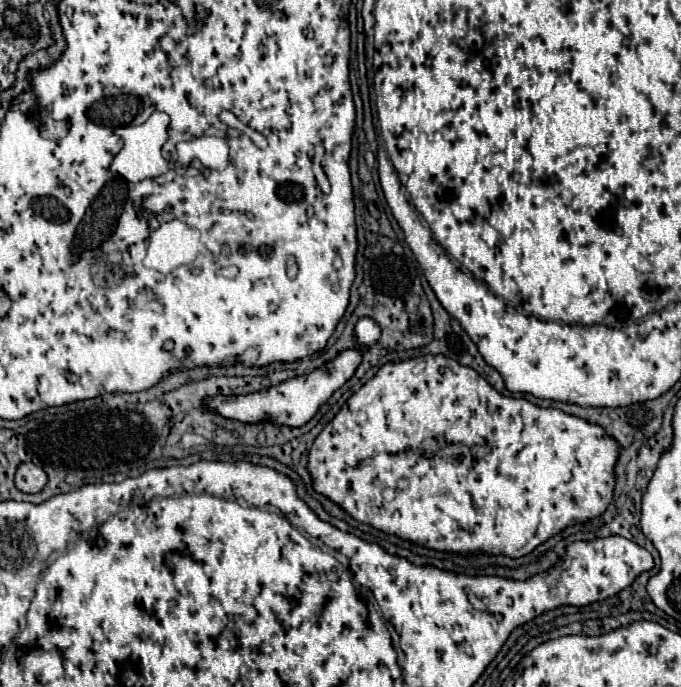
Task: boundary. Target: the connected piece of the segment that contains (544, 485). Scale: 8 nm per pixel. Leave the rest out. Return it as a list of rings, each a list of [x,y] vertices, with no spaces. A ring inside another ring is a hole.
[[[427,354],[419,358],[409,358],[401,362],[387,362],[379,368],[379,372],[365,382],[337,412],[337,416],[321,430],[309,450],[309,464],[307,470],[311,472],[313,490],[327,496],[331,502],[341,506],[351,518],[357,522],[369,524],[381,532],[395,534],[405,538],[417,546],[425,546],[437,552],[451,552],[459,556],[473,556],[473,554],[493,554],[493,556],[509,556],[509,558],[523,558],[531,554],[539,544],[547,542],[567,526],[585,524],[597,516],[601,516],[607,506],[611,504],[611,496],[615,490],[615,464],[619,460],[621,444],[611,438],[603,426],[591,424],[585,418],[565,414],[557,408],[539,408],[531,404],[527,398],[509,398],[499,394],[491,388],[491,384],[481,378],[473,368],[459,364],[443,354]],[[359,462],[371,462],[371,468],[365,470],[365,480],[359,478]]]

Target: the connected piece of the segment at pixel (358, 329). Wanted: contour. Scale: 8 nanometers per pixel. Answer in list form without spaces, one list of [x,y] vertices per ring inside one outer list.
[[[367,316],[359,318],[355,324],[355,340],[365,348],[375,344],[375,340],[379,340],[379,324]]]

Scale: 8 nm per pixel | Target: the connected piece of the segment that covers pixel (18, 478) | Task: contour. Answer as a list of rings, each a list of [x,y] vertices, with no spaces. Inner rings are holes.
[[[23,462],[19,464],[17,468],[17,474],[15,474],[15,484],[21,492],[27,492],[27,494],[35,494],[35,492],[41,492],[47,484],[47,474],[31,464],[31,462]]]

